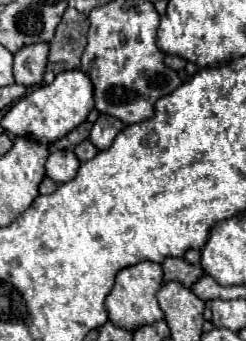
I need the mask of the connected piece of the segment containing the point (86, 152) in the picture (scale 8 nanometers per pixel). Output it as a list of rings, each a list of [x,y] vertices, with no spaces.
[[[86,140],[86,142],[82,142],[82,144],[78,144],[74,148],[74,154],[78,156],[80,162],[86,162],[86,160],[90,160],[90,158],[94,158],[98,154],[98,148],[90,140]]]

